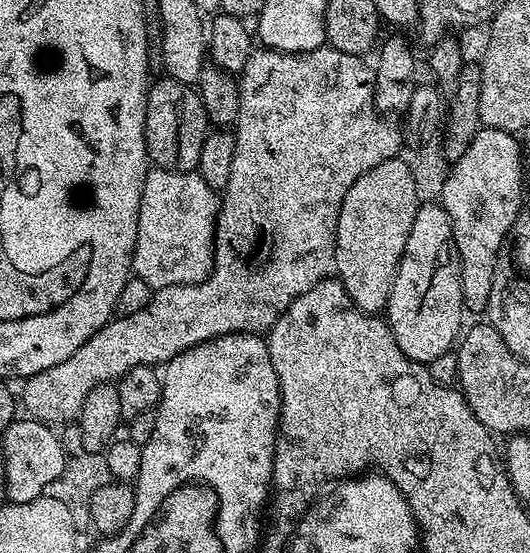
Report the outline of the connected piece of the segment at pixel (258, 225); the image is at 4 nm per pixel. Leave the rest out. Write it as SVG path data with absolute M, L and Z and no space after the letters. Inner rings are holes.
M264 46L258 47L247 58L247 66L236 77L239 86L239 118L235 125L235 158L231 161L231 178L223 190L223 195L219 200L216 222L216 236L214 238L213 269L209 273L208 279L197 284L173 285L166 288L159 288L154 291L151 302L143 306L130 316L117 316L109 321L104 328L91 337L67 362L59 362L59 366L51 366L51 370L43 370L39 374L28 377L24 381L25 389L19 392L19 404L24 415L31 420L40 420L42 424L58 426L64 420L76 421L83 410L83 402L87 399L87 394L100 384L107 384L120 380L127 370L131 370L140 364L150 366L164 366L170 360L174 360L179 354L194 348L196 344L202 344L208 340L213 340L216 336L231 334L232 332L252 332L254 334L268 333L275 321L284 314L311 286L315 286L320 280L326 279L334 267L335 246L337 245L337 227L339 226L339 210L343 206L343 198L347 198L347 190L355 186L355 182L367 170L375 170L379 162L387 162L400 157L401 140L403 141L403 128L400 123L392 124L392 119L386 118L377 111L373 101L373 73L375 71L372 63L368 64L368 59L343 54L343 50L335 50L328 46L322 46L310 52L280 52L274 48ZM241 256L249 260L249 268L253 272L241 272Z

